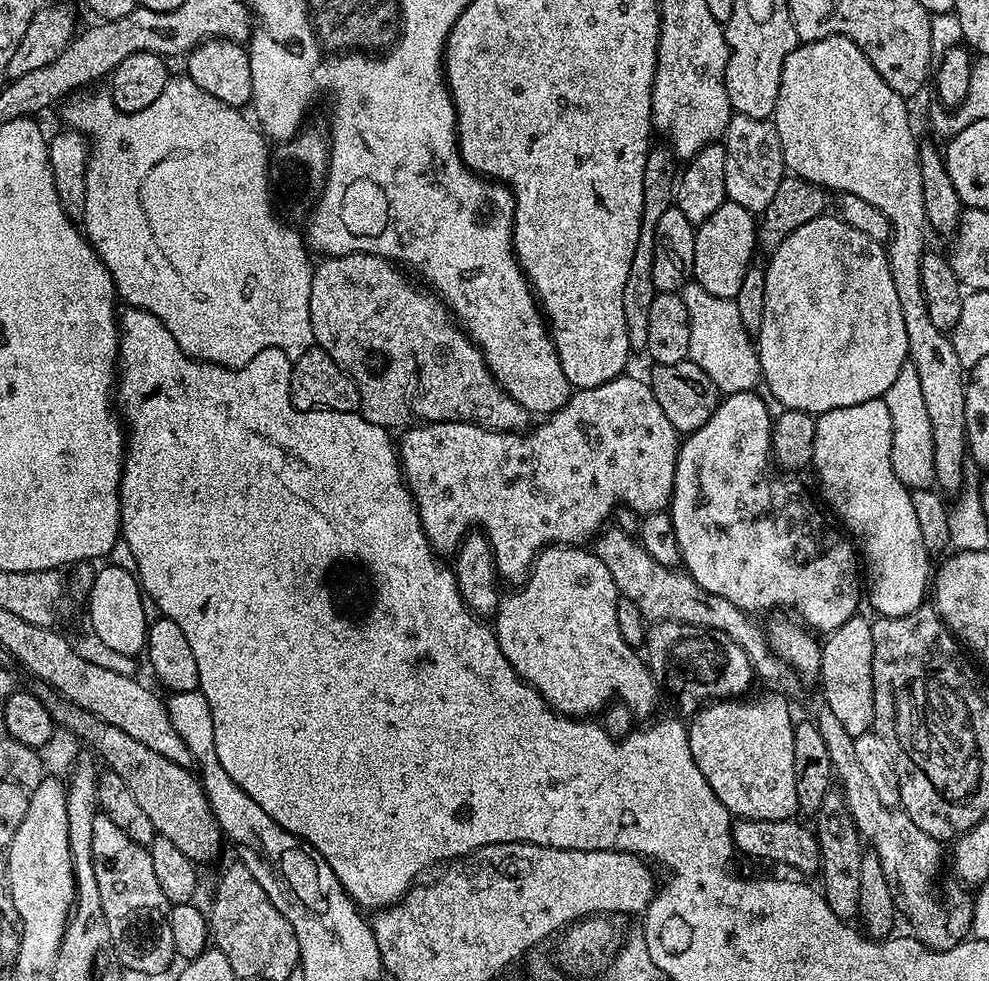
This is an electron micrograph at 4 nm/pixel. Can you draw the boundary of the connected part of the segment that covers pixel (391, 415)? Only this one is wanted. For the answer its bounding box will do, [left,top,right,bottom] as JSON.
[310,252,530,432]

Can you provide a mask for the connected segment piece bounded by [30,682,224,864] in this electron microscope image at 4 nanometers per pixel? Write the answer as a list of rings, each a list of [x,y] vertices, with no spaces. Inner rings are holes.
[[[36,682],[31,685],[30,690],[36,695],[38,702],[46,706],[59,727],[61,724],[82,743],[93,744],[100,751],[99,759],[102,762],[104,760],[107,763],[105,765],[130,787],[134,800],[149,815],[157,835],[170,839],[182,854],[186,854],[197,864],[212,860],[219,854],[221,846],[224,846],[224,836],[213,816],[204,788],[193,771],[188,772],[190,770],[185,765],[170,762],[168,758],[162,757],[162,754],[157,754],[143,746],[142,742],[135,741],[124,730],[119,730],[113,724],[108,724],[63,699],[51,684]]]

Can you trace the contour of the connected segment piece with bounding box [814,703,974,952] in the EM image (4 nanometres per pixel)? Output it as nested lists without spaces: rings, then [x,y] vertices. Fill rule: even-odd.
[[[825,703],[819,705],[814,723],[822,730],[822,739],[830,749],[830,762],[835,777],[840,780],[844,800],[847,802],[850,814],[854,818],[856,828],[868,840],[871,849],[878,854],[882,862],[882,870],[886,874],[888,884],[894,890],[896,906],[901,917],[912,923],[911,931],[916,939],[921,940],[928,948],[941,952],[953,948],[965,939],[972,930],[971,895],[963,892],[965,889],[952,888],[939,900],[932,889],[932,880],[936,876],[936,867],[940,864],[941,841],[935,840],[926,830],[918,830],[914,822],[899,807],[887,808],[878,798],[874,786],[870,786],[870,777],[862,770],[862,762],[858,762],[858,754],[854,754],[854,738],[846,734],[842,722],[834,718],[834,710]]]

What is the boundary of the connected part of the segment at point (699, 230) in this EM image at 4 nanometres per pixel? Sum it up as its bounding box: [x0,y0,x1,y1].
[692,199,757,300]

